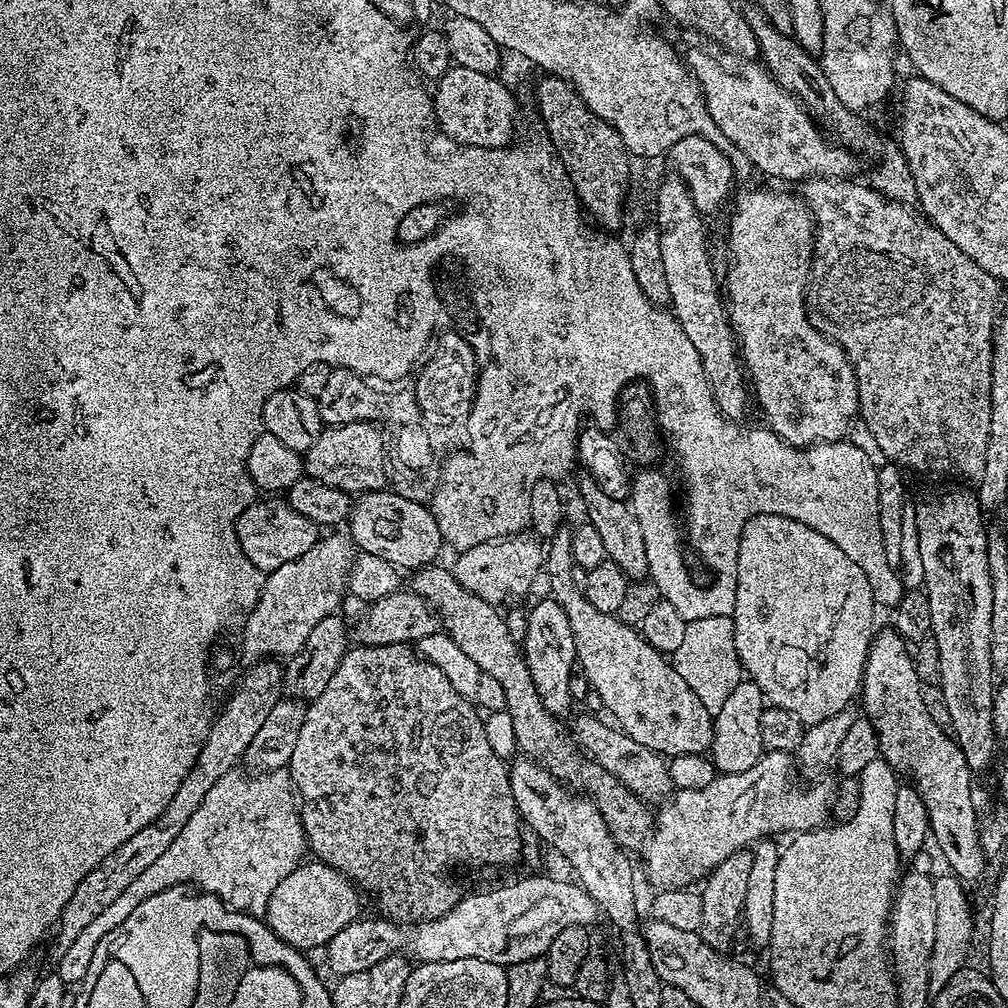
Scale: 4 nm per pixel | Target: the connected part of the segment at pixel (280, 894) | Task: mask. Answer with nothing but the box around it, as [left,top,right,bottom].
[262,863,361,950]

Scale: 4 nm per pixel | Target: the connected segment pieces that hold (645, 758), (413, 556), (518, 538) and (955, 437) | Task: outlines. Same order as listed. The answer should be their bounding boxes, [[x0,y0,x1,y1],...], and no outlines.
[[578,714,673,802],[346,490,442,570],[450,534,546,601],[802,178,998,481]]

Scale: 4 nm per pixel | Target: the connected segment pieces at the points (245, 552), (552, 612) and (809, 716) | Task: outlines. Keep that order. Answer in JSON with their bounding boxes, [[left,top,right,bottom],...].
[[236,498,318,574],[522,598,576,713],[731,514,874,726]]

